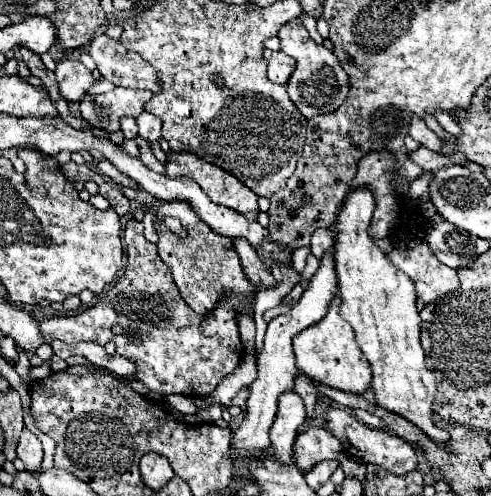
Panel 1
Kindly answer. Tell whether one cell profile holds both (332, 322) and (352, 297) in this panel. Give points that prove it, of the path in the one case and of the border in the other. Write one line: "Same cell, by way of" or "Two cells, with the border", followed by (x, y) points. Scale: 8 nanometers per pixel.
Two cells, with the border (337, 294), (341, 295), (342, 298), (341, 316), (353, 327), (357, 344), (371, 365), (371, 385)

